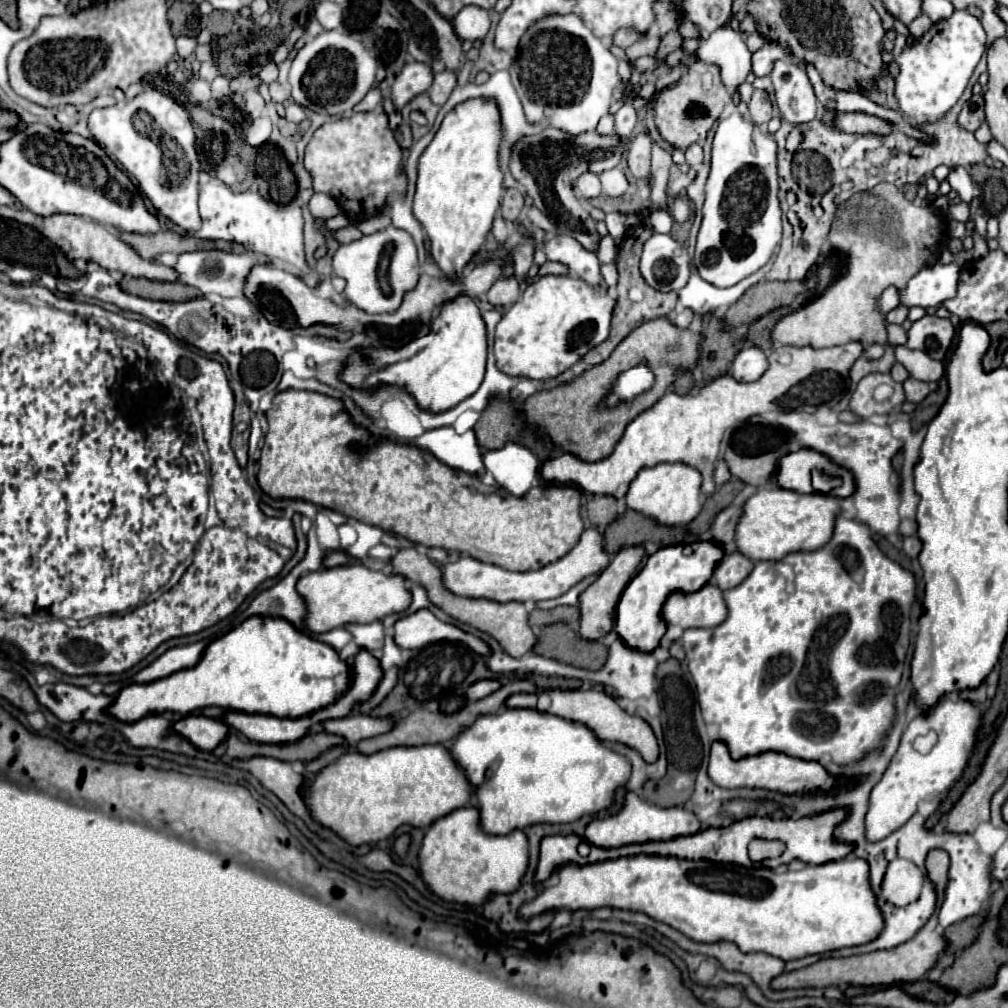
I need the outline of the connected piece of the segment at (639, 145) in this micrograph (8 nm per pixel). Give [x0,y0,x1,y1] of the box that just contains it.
[628,133,652,177]

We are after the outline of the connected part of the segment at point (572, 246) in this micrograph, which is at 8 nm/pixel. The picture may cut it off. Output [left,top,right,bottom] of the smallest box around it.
[544,235,602,285]

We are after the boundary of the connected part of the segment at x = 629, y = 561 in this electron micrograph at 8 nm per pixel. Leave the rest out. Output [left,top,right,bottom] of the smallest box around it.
[580,545,646,639]

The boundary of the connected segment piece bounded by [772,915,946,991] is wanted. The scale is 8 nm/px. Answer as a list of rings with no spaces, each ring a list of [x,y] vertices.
[[[936,915],[906,943],[890,949],[890,951],[874,951],[866,955],[852,955],[844,959],[820,959],[818,963],[784,973],[772,981],[772,989],[782,991],[782,989],[798,989],[798,987],[830,987],[830,985],[892,985],[892,983],[912,983],[922,977],[938,963],[938,959],[946,951],[946,939],[936,931]]]

